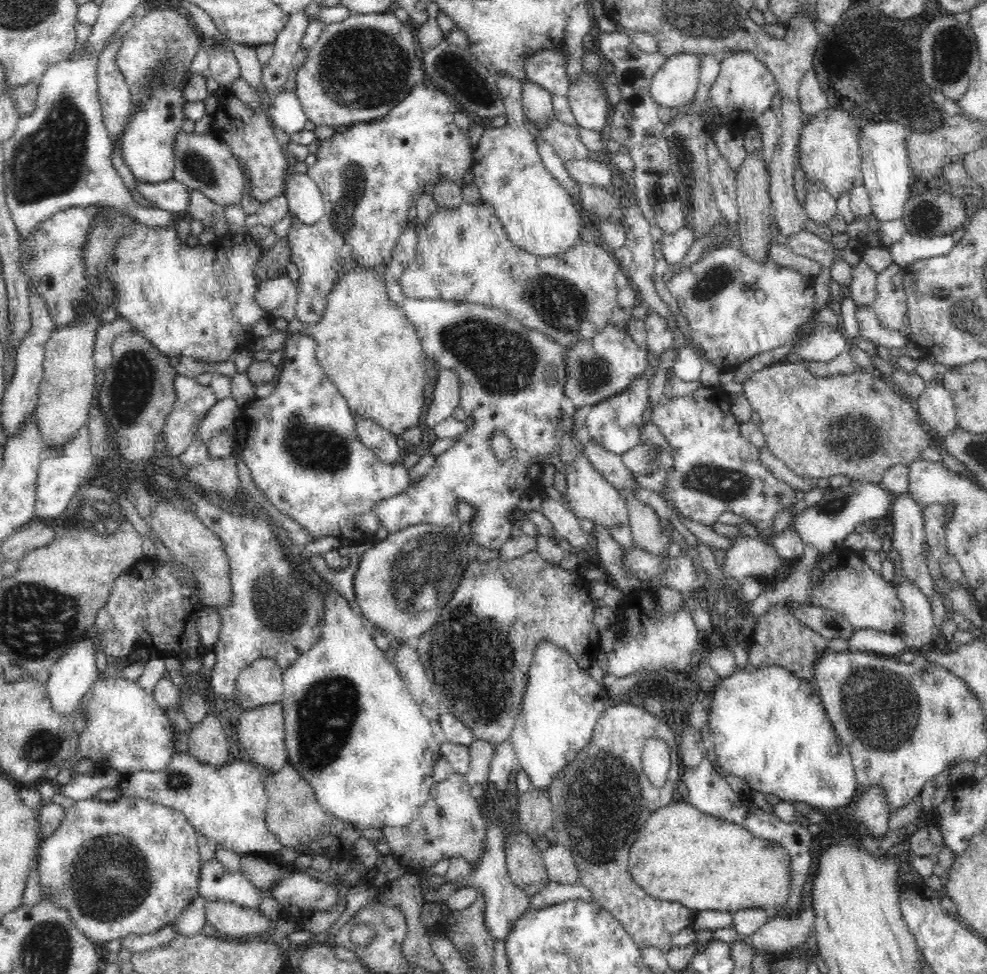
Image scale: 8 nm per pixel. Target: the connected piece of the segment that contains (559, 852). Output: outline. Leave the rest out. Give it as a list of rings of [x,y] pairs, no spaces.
[[[556,842],[542,852],[543,863],[550,880],[562,884],[579,883],[578,870],[570,851]]]

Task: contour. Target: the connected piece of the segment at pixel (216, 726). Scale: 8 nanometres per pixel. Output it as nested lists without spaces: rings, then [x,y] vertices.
[[[214,713],[187,727],[192,733],[188,736],[190,754],[198,761],[219,767],[228,762],[230,747],[222,722]]]

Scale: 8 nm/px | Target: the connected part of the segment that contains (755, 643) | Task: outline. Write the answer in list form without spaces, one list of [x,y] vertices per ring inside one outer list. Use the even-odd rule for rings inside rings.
[[[776,604],[756,620],[756,626],[747,643],[748,663],[752,667],[766,669],[768,666],[780,666],[801,681],[814,682],[815,661],[824,653],[822,651],[827,647],[828,640],[802,620],[796,619],[788,607]]]

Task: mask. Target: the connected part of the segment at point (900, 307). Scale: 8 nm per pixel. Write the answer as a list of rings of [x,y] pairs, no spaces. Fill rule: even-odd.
[[[896,264],[877,275],[876,300],[871,304],[882,328],[899,330],[907,314],[907,296]]]

